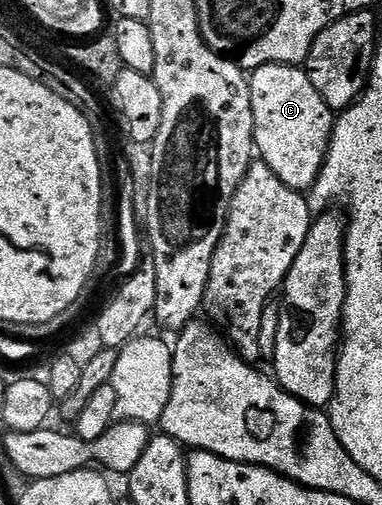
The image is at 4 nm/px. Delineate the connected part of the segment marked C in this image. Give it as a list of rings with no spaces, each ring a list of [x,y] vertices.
[[[289,63],[261,65],[250,72],[249,78],[258,158],[267,163],[289,189],[310,192],[323,168],[336,116],[329,105],[325,105],[321,93],[313,89],[313,81],[309,81],[302,66]]]

